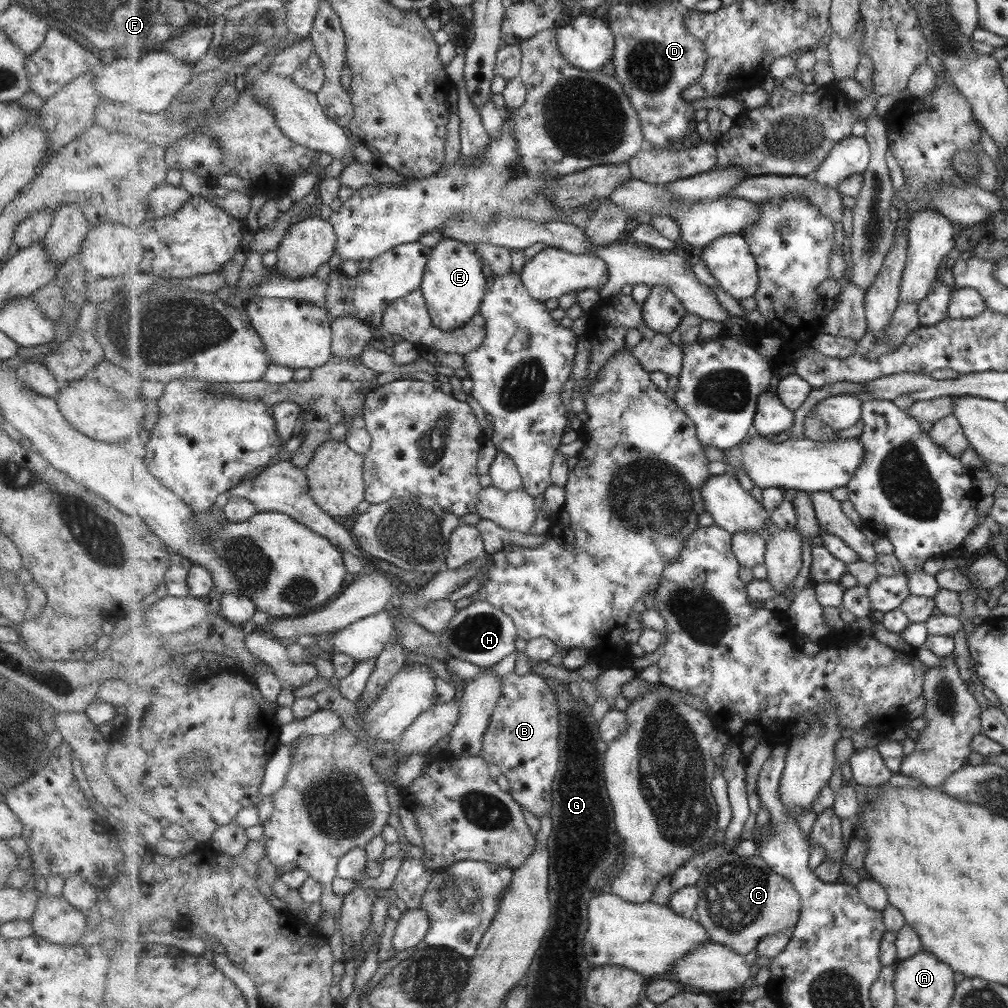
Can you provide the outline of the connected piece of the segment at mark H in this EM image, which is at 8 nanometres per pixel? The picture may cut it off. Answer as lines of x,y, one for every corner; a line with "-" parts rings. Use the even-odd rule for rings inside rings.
481,600
460,610
440,633
440,645
447,653
461,661
467,661
478,667
488,668
499,664
505,656
517,651
518,628
515,621
493,604

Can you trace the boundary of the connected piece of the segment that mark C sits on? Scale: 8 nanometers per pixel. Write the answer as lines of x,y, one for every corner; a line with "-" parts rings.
725,852
709,861
696,885
700,890
700,902
696,910
698,921
706,928
708,937
713,943
728,946
743,956
756,950
761,939
793,929
799,922
802,909
800,894
793,883
777,874
760,854
741,857
736,852

